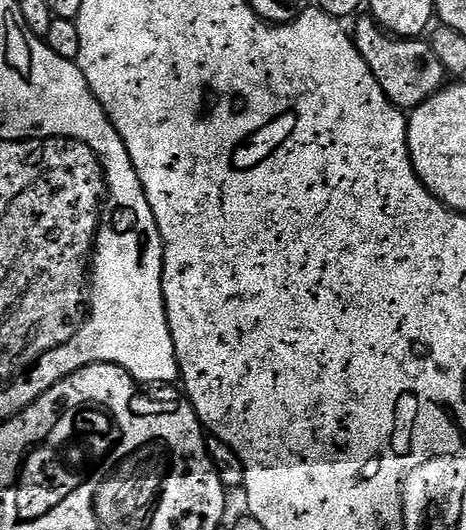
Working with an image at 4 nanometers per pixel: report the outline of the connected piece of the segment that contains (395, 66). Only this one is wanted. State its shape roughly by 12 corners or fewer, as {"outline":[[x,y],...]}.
{"outline":[[372,17],[351,38],[395,107],[446,82],[428,42],[394,37]]}

